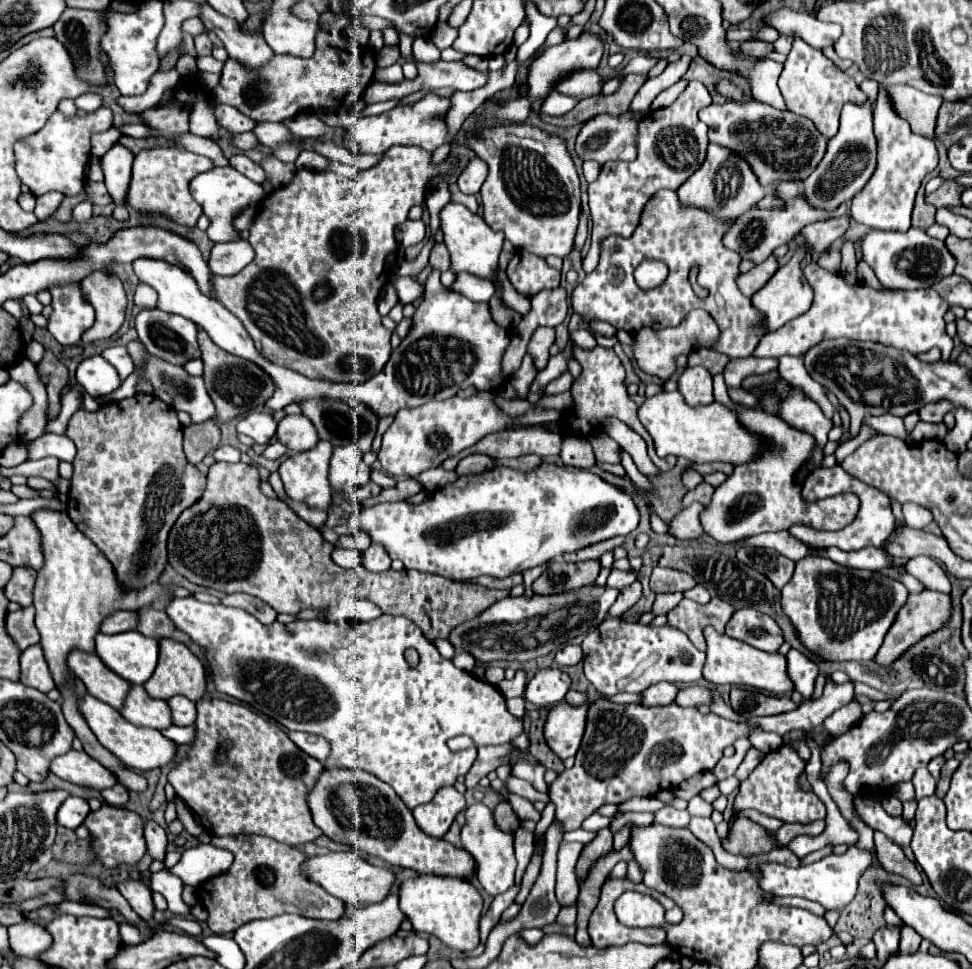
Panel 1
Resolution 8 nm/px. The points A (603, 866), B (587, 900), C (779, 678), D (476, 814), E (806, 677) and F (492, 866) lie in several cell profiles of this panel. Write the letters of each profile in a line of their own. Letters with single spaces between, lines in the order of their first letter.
A B
C
D F
E

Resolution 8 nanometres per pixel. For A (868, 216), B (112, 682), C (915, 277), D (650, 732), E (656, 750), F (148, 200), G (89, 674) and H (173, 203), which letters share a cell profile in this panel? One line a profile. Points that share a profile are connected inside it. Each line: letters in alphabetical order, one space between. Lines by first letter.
A
B G
C
D E
F H

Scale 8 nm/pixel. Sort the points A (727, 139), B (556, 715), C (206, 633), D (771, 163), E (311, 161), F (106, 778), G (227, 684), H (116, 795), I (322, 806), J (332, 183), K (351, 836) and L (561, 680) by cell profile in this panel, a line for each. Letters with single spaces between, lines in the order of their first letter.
A D
B
C G
E
F
H
I K
J
L

